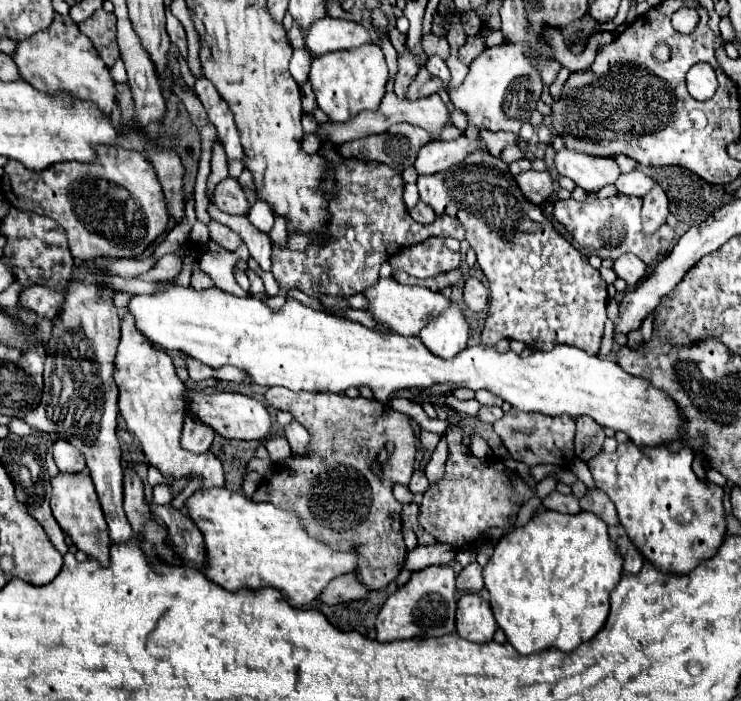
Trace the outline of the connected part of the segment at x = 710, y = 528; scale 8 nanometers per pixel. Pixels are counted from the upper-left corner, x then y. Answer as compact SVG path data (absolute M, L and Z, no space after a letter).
M627 440L617 446L615 452L601 452L587 462L595 484L609 494L613 500L619 522L627 530L633 544L641 554L653 562L663 572L689 572L697 562L711 558L723 542L725 536L725 510L723 510L723 490L713 482L703 482L691 470L693 450L681 448L679 452L669 450L667 446L637 446Z

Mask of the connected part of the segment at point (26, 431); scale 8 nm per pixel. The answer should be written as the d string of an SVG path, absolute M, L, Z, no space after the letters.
M14 418L14 420L11 421L11 423L8 425L8 429L10 433L14 433L19 437L29 436L31 434L39 434L39 436L42 435L42 432L30 427L27 423L18 418Z

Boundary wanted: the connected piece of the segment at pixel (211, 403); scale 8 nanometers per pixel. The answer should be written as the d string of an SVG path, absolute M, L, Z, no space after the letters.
M187 390L187 396L193 402L193 414L197 414L197 418L203 418L203 422L209 422L209 426L213 426L213 430L223 438L265 440L271 434L271 426L273 426L271 414L255 398L233 394L233 392L213 392L209 396L203 396L201 392L195 390Z

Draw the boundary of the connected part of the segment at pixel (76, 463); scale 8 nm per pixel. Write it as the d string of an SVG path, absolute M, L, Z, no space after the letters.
M55 440L51 452L61 472L83 472L85 470L85 456L71 442Z

